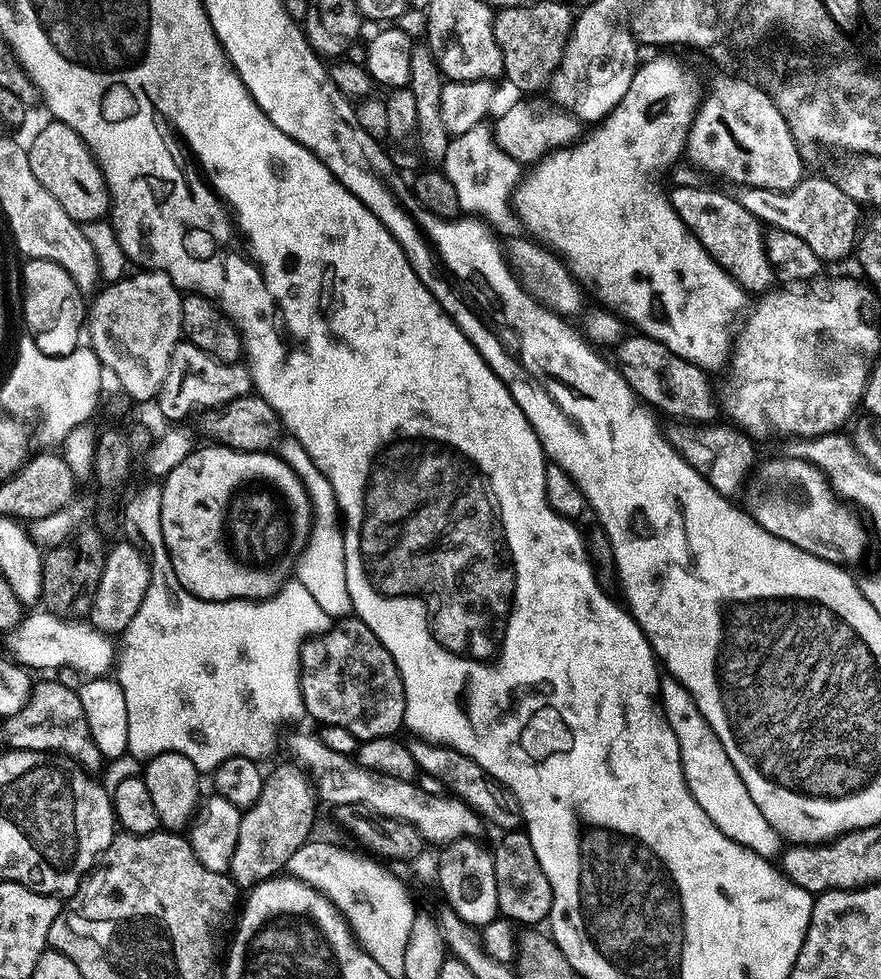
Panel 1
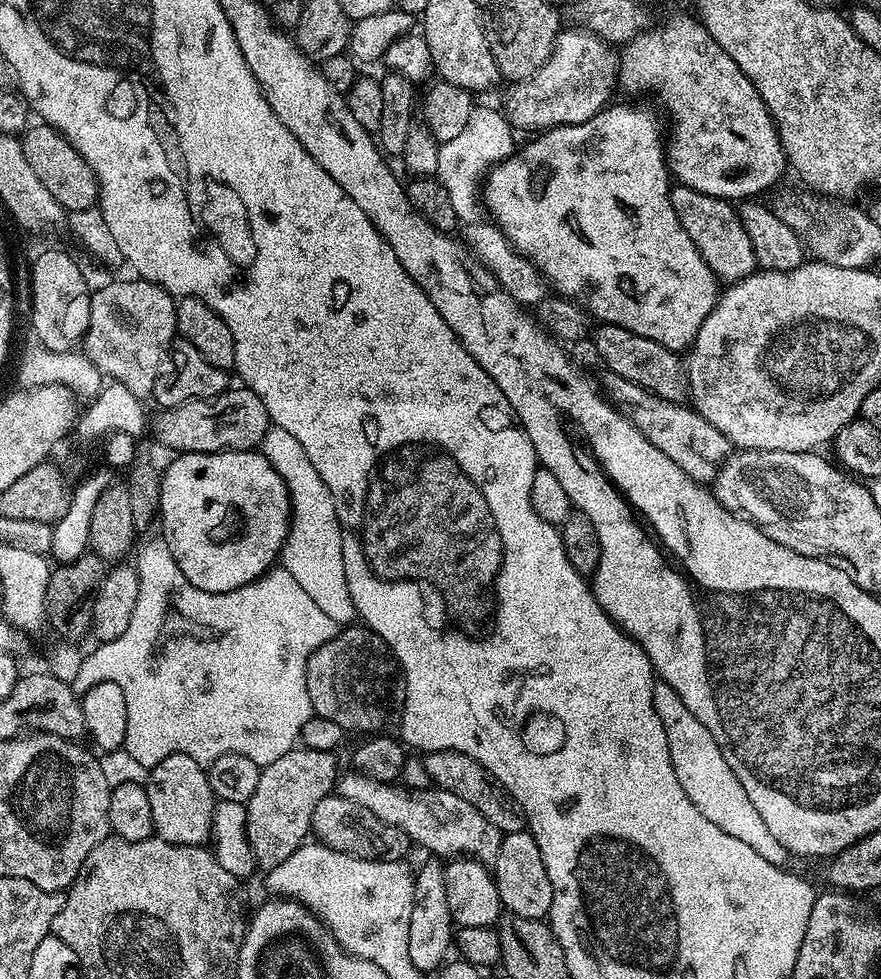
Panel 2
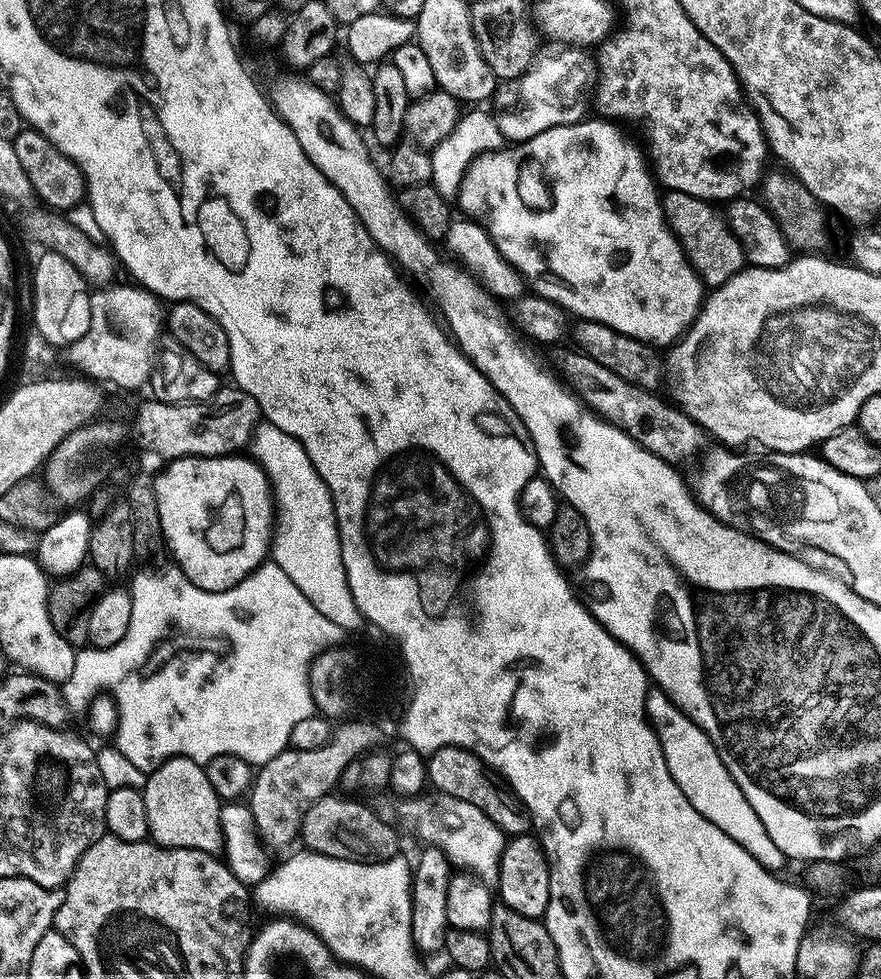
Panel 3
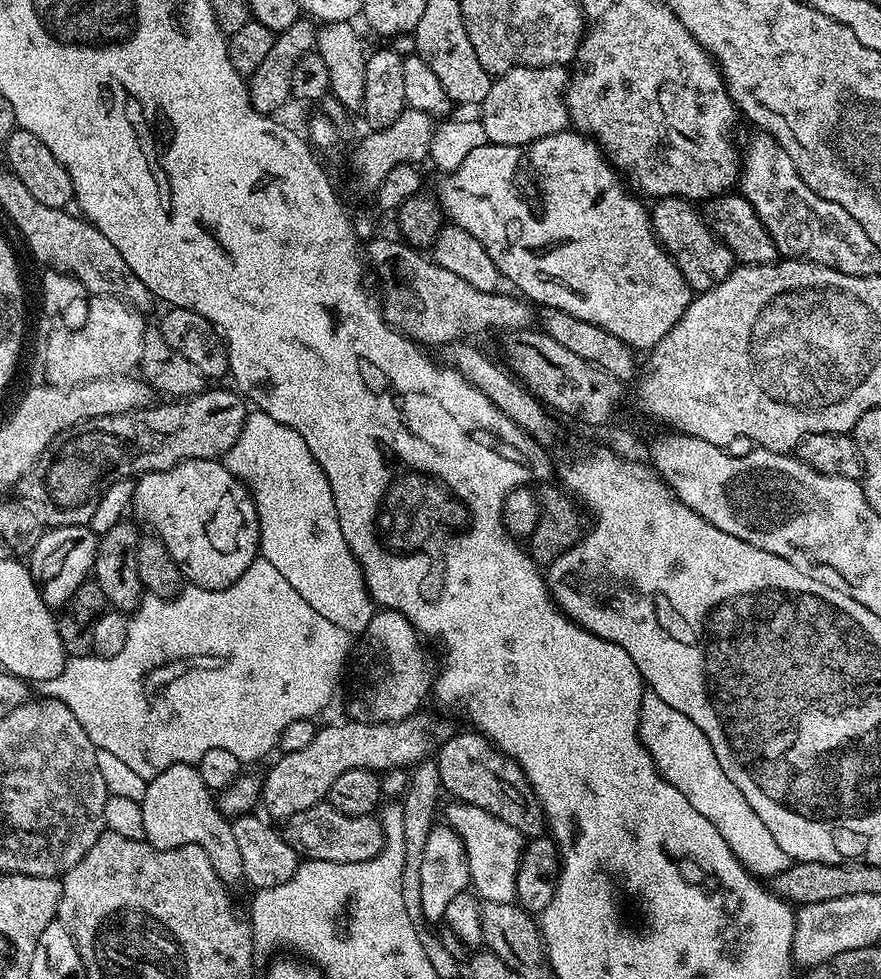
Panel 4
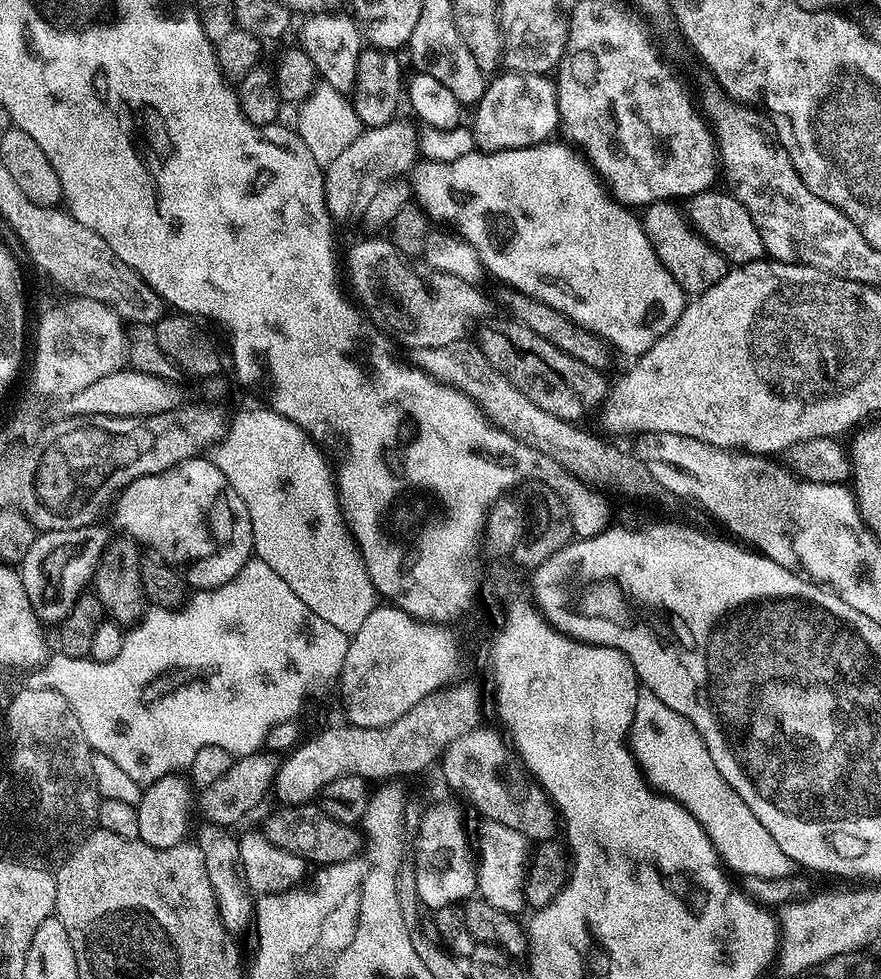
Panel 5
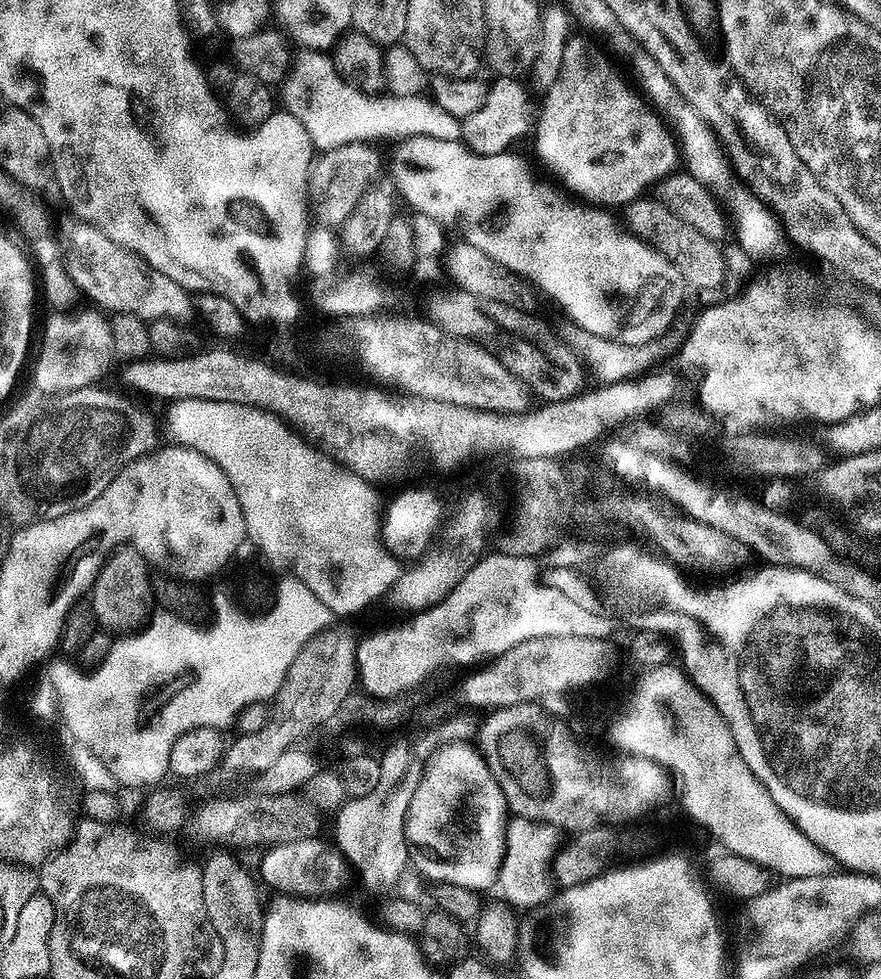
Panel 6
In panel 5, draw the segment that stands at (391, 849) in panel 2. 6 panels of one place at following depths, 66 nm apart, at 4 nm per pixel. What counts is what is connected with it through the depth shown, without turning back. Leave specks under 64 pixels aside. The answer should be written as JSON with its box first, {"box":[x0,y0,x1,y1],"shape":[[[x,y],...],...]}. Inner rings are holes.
{"box":[262,803,361,866],"shape":[[[315,803],[280,806],[277,809],[277,812],[272,812],[265,818],[262,828],[262,835],[274,846],[300,856],[313,865],[320,864],[319,866],[341,864],[360,854],[361,833],[353,825],[330,818],[330,814],[323,812]]]}

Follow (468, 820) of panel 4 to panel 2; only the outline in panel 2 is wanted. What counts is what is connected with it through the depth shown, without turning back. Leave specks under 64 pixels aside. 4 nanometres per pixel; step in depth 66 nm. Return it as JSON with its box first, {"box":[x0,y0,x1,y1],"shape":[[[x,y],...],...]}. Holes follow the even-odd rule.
{"box":[335,775,502,866],"shape":[[[341,775],[337,779],[335,791],[338,795],[350,798],[350,802],[358,802],[358,806],[366,806],[366,810],[382,818],[382,822],[398,826],[398,830],[405,832],[413,845],[421,844],[428,854],[440,858],[459,854],[471,856],[489,866],[495,865],[502,839],[500,829],[495,828],[477,808],[470,806],[470,802],[458,798],[458,794],[450,794],[435,786],[413,791],[396,782],[379,784],[372,778],[351,775]]]}

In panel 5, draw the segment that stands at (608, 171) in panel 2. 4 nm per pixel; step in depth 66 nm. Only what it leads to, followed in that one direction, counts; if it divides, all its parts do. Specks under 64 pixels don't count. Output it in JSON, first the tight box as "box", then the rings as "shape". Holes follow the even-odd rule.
{"box":[410,142,686,358],"shape":[[[545,142],[537,144],[534,148],[511,148],[501,152],[481,152],[473,150],[464,156],[459,156],[453,160],[429,160],[421,159],[412,166],[410,173],[410,183],[415,199],[419,201],[425,212],[433,221],[444,220],[444,224],[451,226],[456,220],[460,220],[460,225],[455,228],[466,243],[477,251],[480,264],[487,275],[497,276],[509,288],[517,288],[522,294],[530,294],[530,298],[538,298],[538,302],[546,302],[546,306],[554,306],[562,314],[566,314],[574,322],[578,322],[586,330],[598,334],[613,349],[621,348],[629,358],[641,356],[658,338],[662,338],[678,322],[678,318],[684,313],[686,303],[686,293],[678,286],[678,282],[662,266],[658,254],[652,249],[652,244],[646,238],[644,226],[639,215],[636,216],[631,207],[619,204],[609,189],[605,187],[599,176],[592,171],[591,164],[584,159],[577,149],[567,143],[552,144]],[[508,208],[508,216],[496,216],[496,232],[504,232],[504,224],[508,224],[508,232],[516,232],[516,240],[508,240],[508,252],[504,252],[504,244],[496,244],[496,252],[492,252],[492,260],[488,260],[488,212],[504,212]]]}

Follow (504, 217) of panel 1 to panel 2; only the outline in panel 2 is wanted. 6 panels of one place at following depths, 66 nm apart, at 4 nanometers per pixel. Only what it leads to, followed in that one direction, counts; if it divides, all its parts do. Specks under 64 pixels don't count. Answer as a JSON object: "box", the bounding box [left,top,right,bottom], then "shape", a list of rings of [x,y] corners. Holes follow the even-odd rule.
{"box":[436,106,514,221],"shape":[[[476,106],[473,107],[470,122],[466,122],[462,134],[440,145],[436,176],[440,183],[446,186],[450,194],[450,202],[454,202],[457,221],[475,221],[481,215],[479,212],[480,206],[482,210],[482,204],[481,201],[480,204],[476,201],[476,187],[479,184],[481,187],[482,177],[489,169],[513,155],[512,135],[514,135],[514,129],[503,111],[496,109],[495,112],[492,108]]]}

